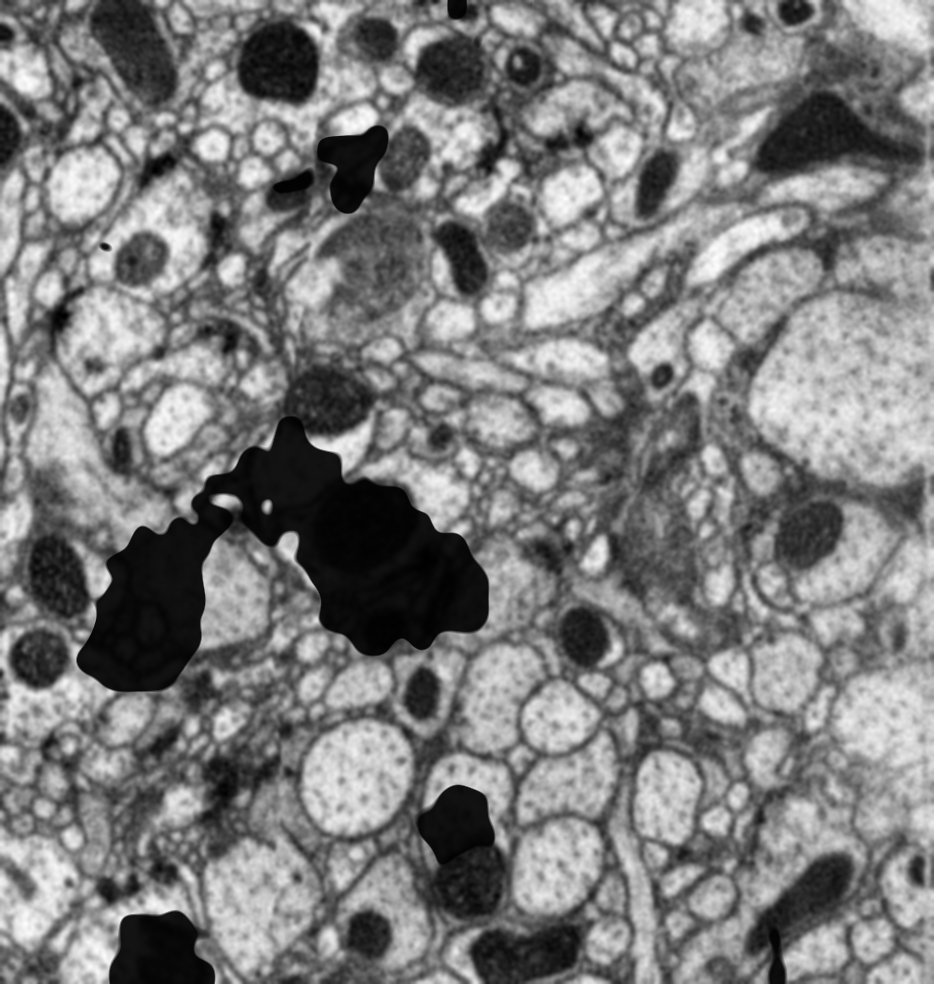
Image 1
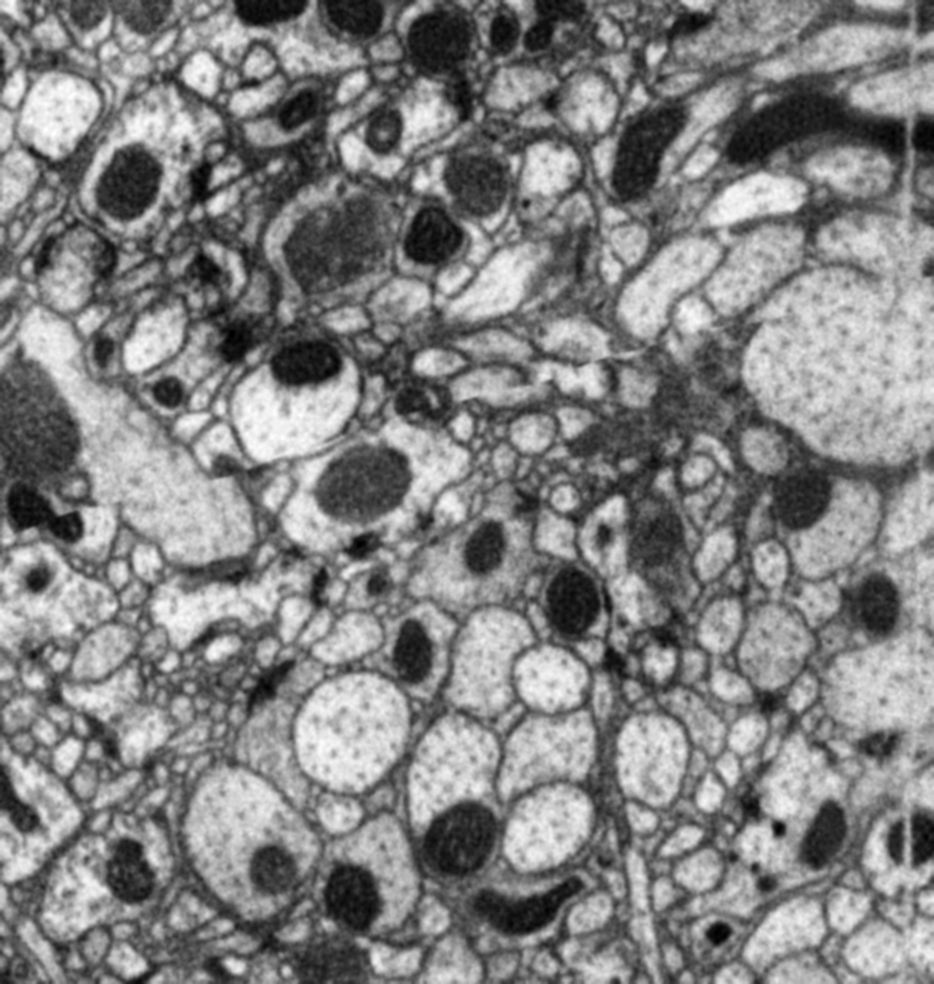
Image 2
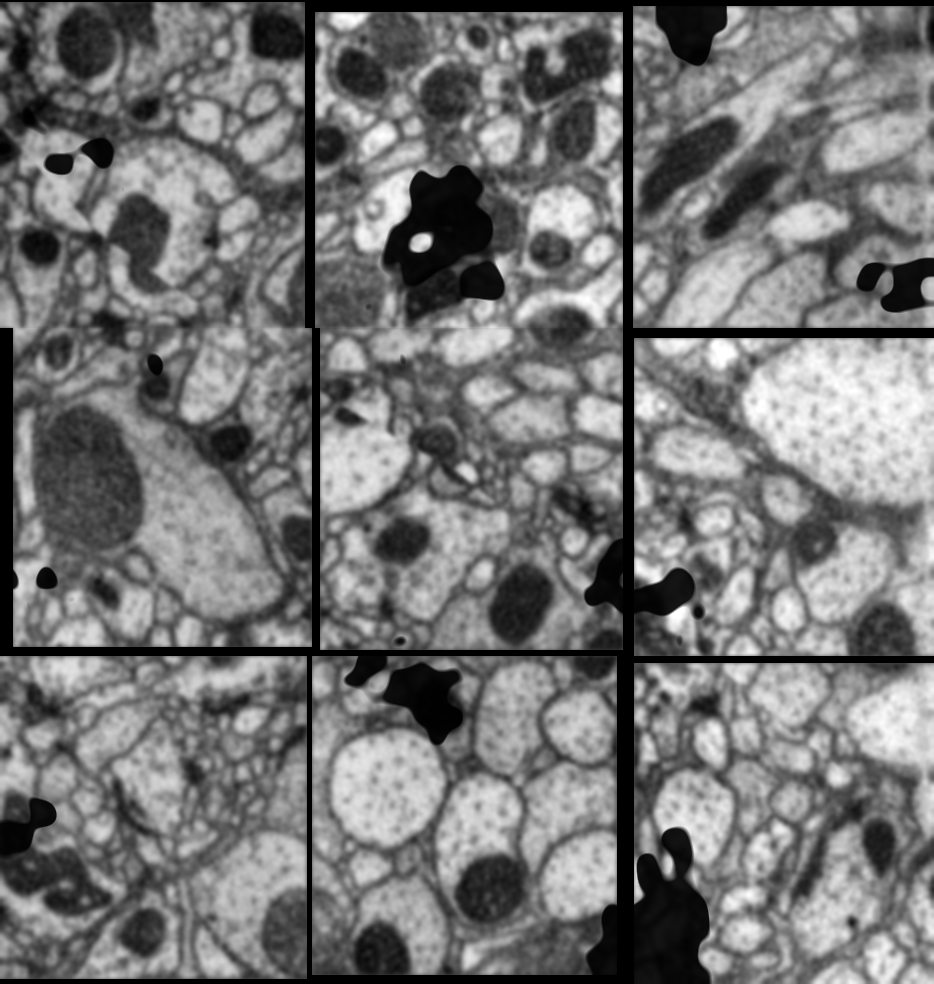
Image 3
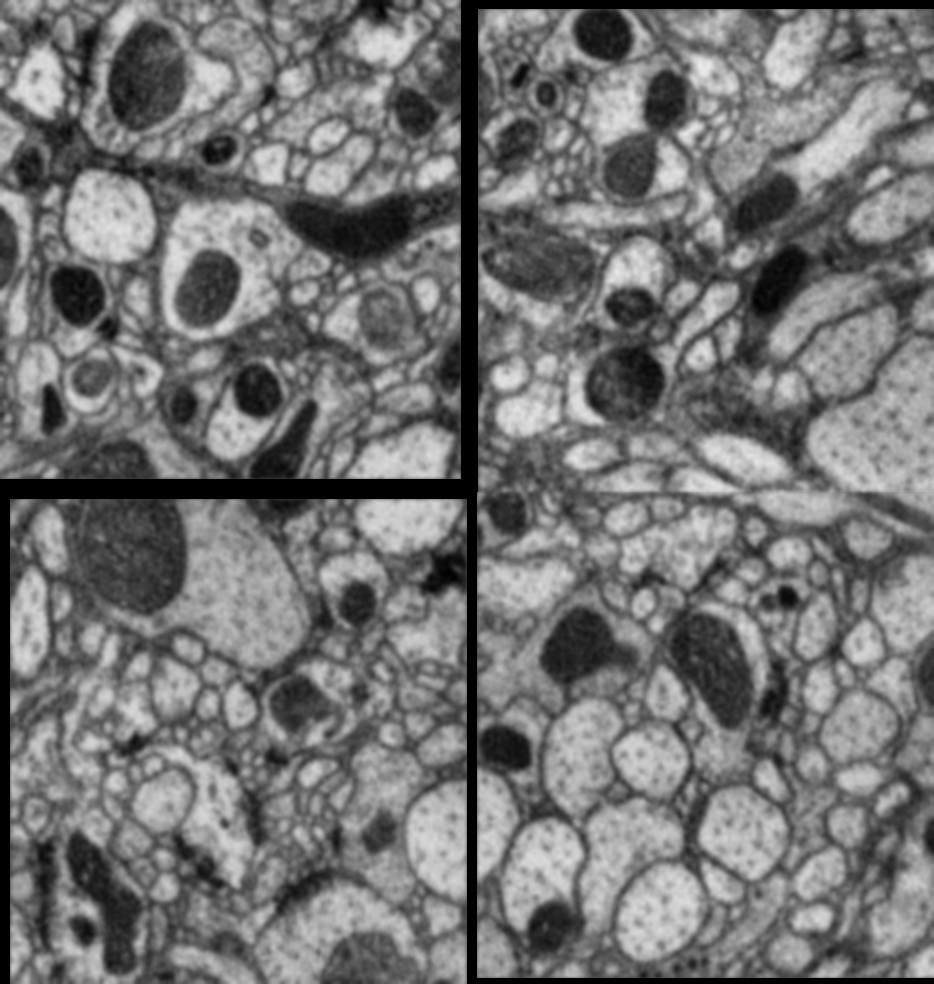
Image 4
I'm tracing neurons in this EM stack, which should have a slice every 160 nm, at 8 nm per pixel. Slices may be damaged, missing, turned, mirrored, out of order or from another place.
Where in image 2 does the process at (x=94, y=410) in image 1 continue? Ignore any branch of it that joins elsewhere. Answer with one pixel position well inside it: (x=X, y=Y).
(x=87, y=322)

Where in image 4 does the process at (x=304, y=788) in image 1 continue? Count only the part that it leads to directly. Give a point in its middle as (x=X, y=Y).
(x=459, y=836)

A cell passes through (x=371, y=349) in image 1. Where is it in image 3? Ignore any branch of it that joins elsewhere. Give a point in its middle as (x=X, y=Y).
(x=347, y=356)

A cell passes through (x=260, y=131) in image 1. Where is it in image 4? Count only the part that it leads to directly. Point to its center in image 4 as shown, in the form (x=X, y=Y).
(x=330, y=134)

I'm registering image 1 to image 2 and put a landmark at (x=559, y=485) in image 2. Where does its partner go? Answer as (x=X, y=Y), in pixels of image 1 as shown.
(x=568, y=522)

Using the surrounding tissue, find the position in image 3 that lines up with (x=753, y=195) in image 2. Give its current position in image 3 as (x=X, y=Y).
(x=770, y=230)

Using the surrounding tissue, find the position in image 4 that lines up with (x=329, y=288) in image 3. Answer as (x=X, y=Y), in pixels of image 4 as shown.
(x=379, y=319)

